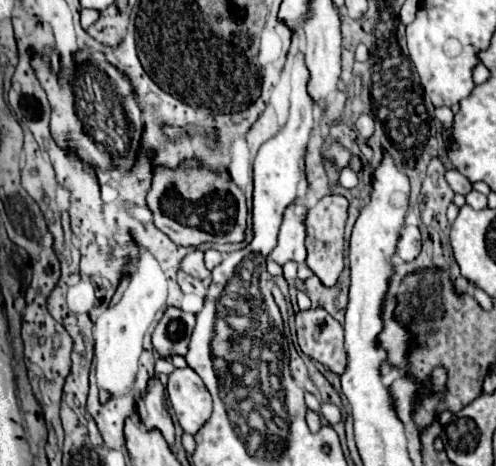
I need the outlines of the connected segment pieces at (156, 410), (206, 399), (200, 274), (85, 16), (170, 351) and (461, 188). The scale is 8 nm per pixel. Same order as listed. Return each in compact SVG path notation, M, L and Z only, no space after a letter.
M152 378L148 384L146 396L138 404L140 420L144 430L160 430L170 450L174 450L174 424L168 414L168 404L164 396L164 386L158 378Z
M190 366L176 368L168 376L166 392L182 430L196 434L212 412L212 398L202 378Z
M194 250L194 252L186 254L184 260L182 260L182 264L180 264L180 268L186 274L190 274L194 278L200 278L200 280L204 280L206 276L210 276L210 272L204 266L204 254L202 254L202 250Z
M84 8L84 10L82 10L82 14L80 14L80 18L82 18L82 28L84 28L84 30L88 30L92 24L96 24L96 22L98 22L100 12L98 12L98 10L92 10L92 8Z
M170 306L152 334L152 344L160 356L184 356L188 350L190 334L194 328L194 314L186 314L180 308Z
M446 170L446 182L456 194L462 194L462 196L466 196L472 190L470 180L466 176L462 176L458 170Z

